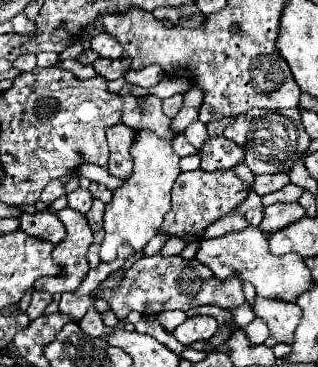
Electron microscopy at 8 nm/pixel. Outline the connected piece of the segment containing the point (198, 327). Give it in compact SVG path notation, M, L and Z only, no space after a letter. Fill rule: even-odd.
M194 315L188 317L182 325L176 327L174 337L182 343L182 345L190 345L196 341L208 341L218 329L218 323L214 317L210 315Z

